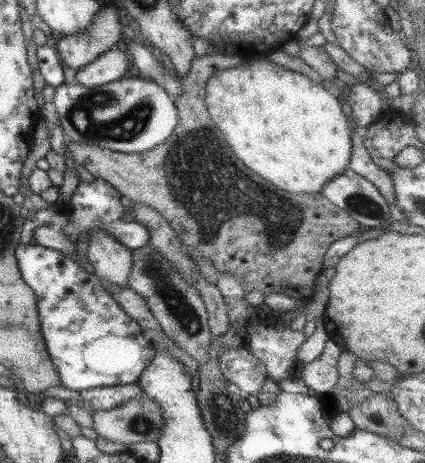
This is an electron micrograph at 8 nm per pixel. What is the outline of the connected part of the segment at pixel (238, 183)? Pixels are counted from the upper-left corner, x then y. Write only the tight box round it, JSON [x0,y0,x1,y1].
[65,52,358,303]

